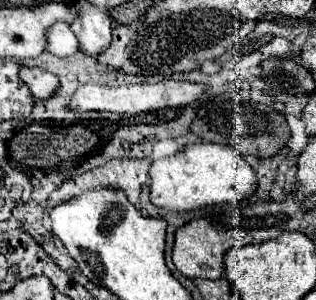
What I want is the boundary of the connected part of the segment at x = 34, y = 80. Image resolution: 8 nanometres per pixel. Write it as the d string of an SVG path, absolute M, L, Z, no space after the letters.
M22 66L20 68L20 78L28 84L30 92L34 94L34 98L48 98L58 88L58 78L52 72L42 70L42 68Z

